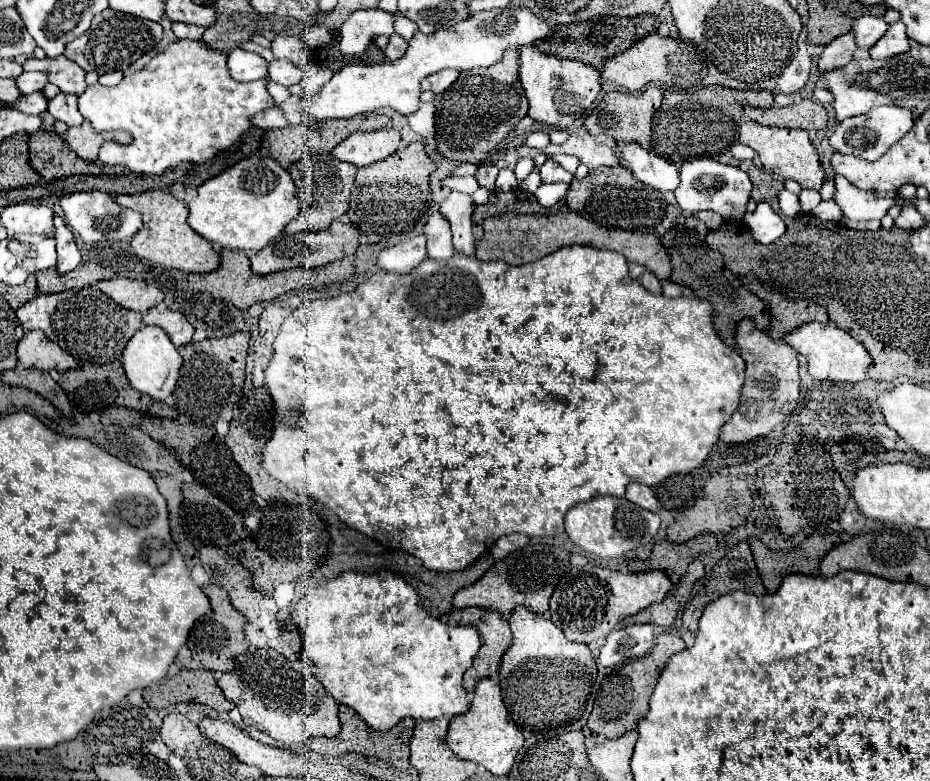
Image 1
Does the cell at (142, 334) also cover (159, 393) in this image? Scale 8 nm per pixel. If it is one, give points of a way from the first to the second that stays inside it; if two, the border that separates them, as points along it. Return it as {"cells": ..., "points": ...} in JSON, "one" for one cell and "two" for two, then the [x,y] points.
{"cells":"one","points":[[156,393]]}

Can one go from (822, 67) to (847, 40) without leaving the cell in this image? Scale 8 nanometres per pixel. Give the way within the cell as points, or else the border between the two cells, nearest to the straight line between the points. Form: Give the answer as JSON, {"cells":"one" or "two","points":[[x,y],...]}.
{"cells":"one","points":[[834,52]]}

